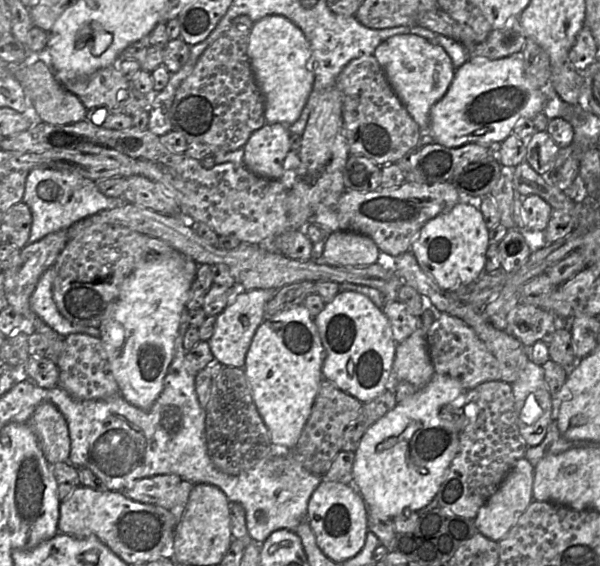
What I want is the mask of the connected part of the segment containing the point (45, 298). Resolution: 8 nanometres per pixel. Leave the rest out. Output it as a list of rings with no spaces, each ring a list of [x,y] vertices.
[[[53,267],[40,276],[30,297],[31,310],[62,337],[74,333],[85,333],[99,338],[98,328],[73,324],[59,312],[52,294],[54,277]]]

